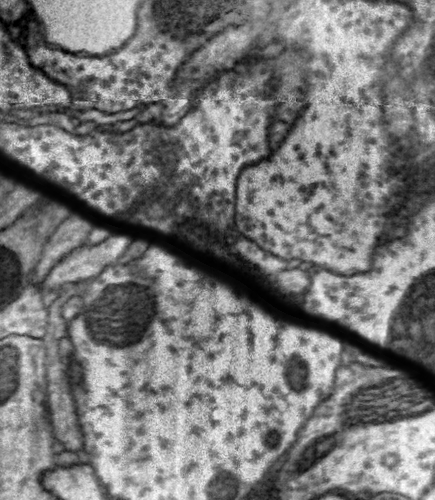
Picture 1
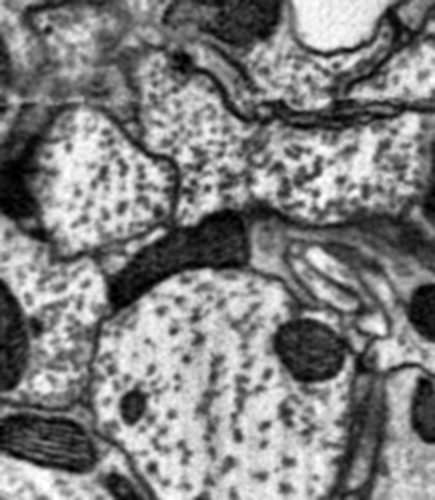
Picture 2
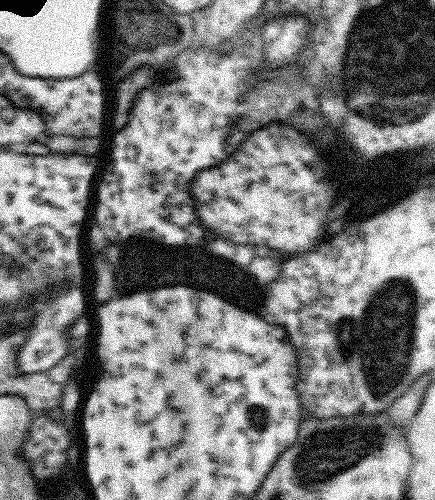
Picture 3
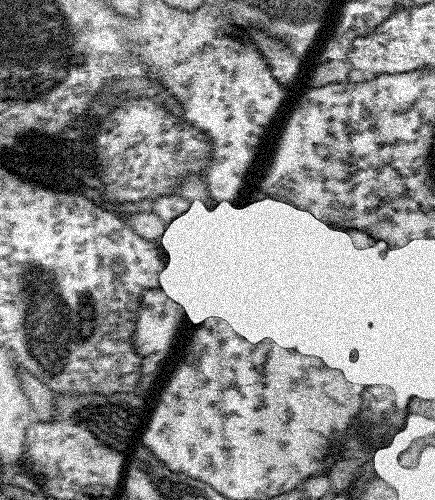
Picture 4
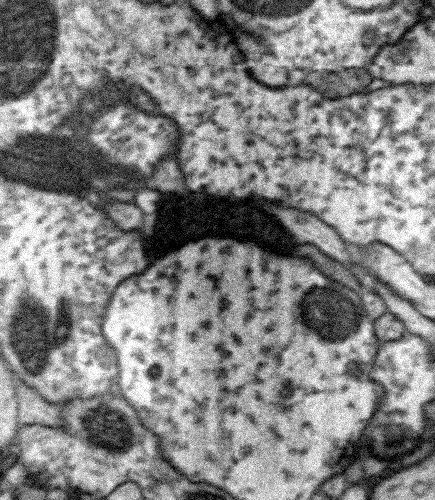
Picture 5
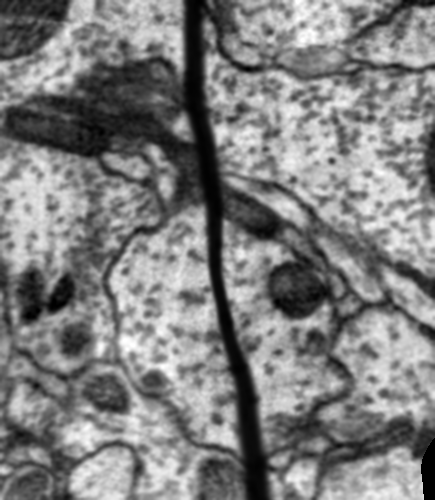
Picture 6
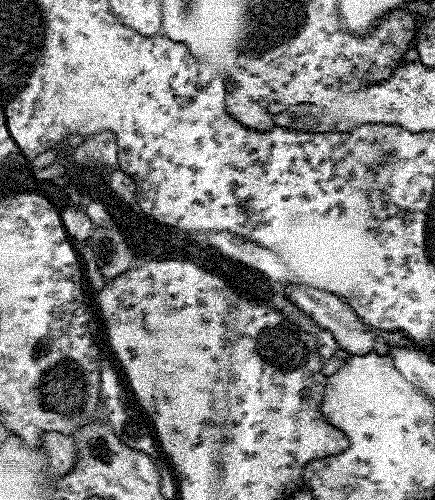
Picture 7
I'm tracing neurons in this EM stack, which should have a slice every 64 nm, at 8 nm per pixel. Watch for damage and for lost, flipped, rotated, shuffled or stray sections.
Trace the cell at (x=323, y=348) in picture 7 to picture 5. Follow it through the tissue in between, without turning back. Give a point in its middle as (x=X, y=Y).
(x=373, y=303)

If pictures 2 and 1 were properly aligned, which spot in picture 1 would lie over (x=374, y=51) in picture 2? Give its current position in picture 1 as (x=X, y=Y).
(x=46, y=53)

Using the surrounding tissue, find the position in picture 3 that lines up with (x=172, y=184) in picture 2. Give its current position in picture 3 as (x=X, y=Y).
(x=187, y=199)

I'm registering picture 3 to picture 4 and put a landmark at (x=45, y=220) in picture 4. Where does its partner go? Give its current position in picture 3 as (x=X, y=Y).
(x=375, y=251)

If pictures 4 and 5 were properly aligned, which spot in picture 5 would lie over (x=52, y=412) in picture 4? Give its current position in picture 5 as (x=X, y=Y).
(x=39, y=407)

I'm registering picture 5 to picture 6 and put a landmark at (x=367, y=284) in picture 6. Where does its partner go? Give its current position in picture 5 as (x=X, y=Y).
(x=399, y=302)

